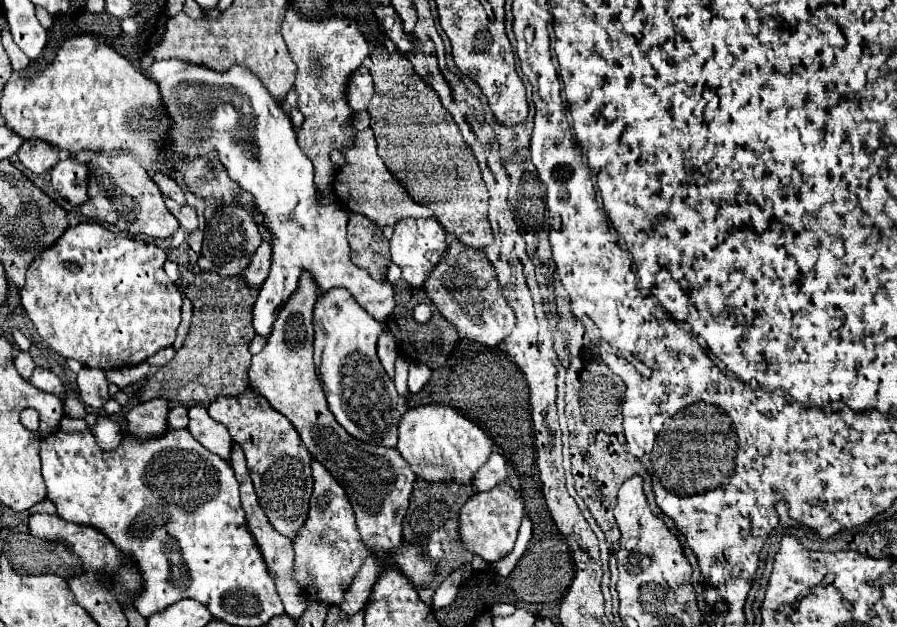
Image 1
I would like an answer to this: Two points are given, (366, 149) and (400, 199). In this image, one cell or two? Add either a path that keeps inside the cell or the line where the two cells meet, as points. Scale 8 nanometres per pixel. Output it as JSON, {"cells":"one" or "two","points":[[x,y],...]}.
{"cells":"one","points":[[371,178]]}

